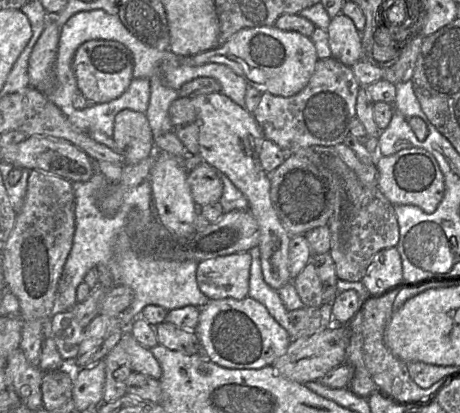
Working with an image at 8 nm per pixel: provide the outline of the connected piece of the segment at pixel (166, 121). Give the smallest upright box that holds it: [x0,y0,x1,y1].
[145,74,178,140]

